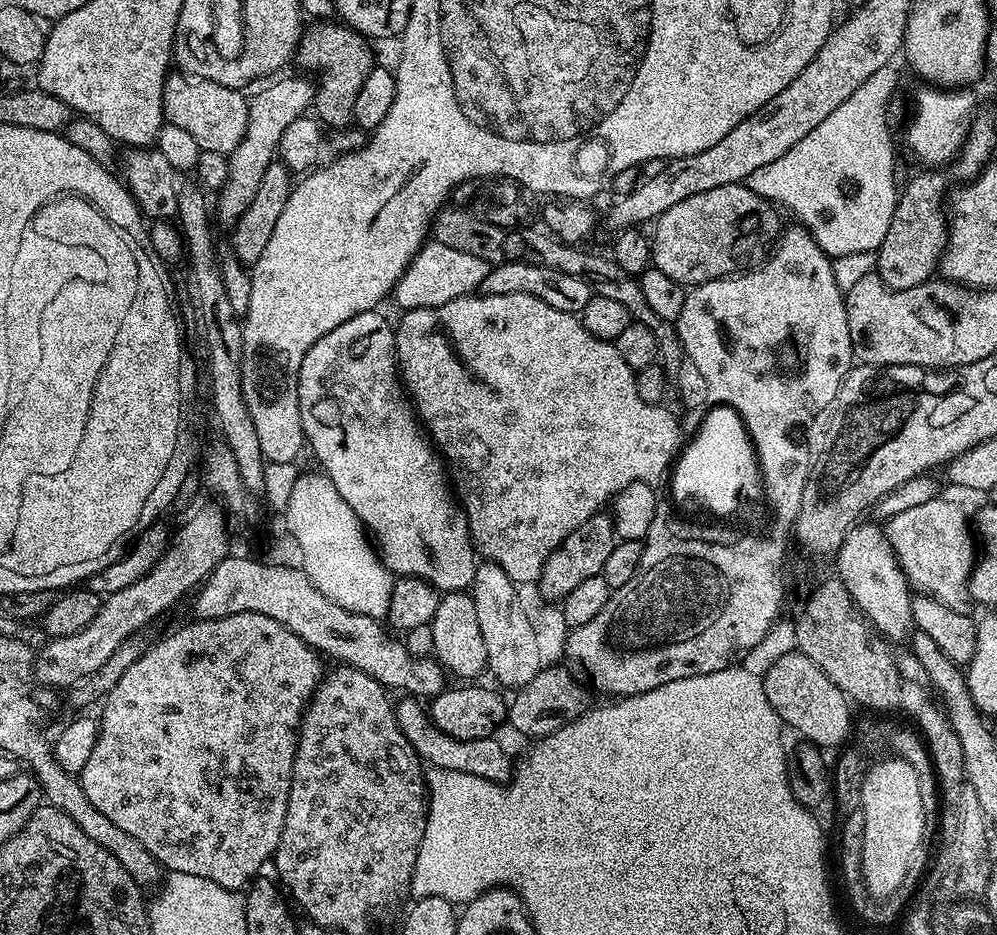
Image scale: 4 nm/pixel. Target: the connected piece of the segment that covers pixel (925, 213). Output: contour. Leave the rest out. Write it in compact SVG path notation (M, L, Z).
M924 170L901 189L894 218L877 248L875 273L890 289L910 289L931 279L948 240L947 217L943 202L950 184L940 170Z

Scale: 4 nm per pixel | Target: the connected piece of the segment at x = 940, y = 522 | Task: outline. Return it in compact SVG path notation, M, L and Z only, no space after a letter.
M938 498L934 502L925 502L922 506L913 506L911 510L902 510L902 514L894 514L894 518L886 524L888 541L896 555L896 563L917 593L933 596L938 602L959 612L968 612L968 579L971 578L978 559L978 544L970 527L970 516L967 516L954 501L944 499Z

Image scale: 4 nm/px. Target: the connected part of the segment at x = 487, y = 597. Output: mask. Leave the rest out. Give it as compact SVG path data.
M484 560L477 565L470 594L474 598L482 638L485 639L487 669L500 683L514 686L513 688L529 684L544 664L537 651L535 635L526 615L525 605L518 600L517 592L517 585L496 563Z

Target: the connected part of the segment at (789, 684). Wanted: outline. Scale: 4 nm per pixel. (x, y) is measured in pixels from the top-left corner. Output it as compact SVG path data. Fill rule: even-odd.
M799 650L784 652L765 672L762 672L766 699L778 714L781 725L793 728L807 743L821 750L836 748L852 728L850 701L830 678L806 654Z

